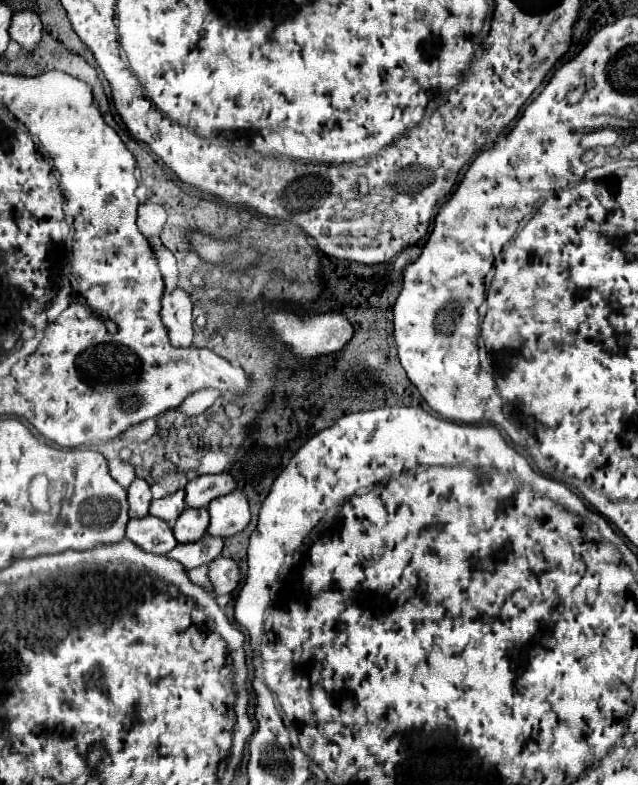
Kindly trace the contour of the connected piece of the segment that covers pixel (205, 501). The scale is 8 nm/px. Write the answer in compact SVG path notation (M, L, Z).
M215 474L215 476L197 476L187 482L185 486L185 502L189 508L207 508L211 500L225 496L227 492L233 492L237 488L237 482L231 474Z

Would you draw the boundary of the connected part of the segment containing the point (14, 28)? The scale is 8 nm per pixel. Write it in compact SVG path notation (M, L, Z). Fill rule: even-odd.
M19 10L13 14L11 18L11 26L9 26L9 36L19 42L21 48L25 50L33 50L41 36L43 36L43 24L39 20L39 14L35 10Z

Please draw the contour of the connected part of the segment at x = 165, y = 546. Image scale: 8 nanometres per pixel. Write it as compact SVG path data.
M151 514L139 520L129 520L127 538L151 554L167 554L177 544L171 526Z

